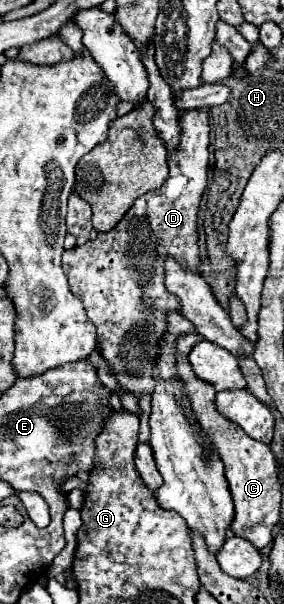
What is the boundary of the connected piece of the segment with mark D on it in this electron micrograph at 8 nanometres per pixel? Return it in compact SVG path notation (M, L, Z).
M192 109L180 117L182 137L176 155L168 157L170 177L160 189L148 191L134 201L130 211L120 219L120 223L106 233L98 233L94 241L80 247L64 251L62 269L68 277L70 291L84 305L88 319L98 329L98 349L102 359L112 367L120 389L132 391L140 401L142 395L152 397L156 379L152 379L152 367L156 365L156 351L160 351L160 339L164 337L164 327L168 323L168 311L180 313L180 301L168 289L164 289L164 259L174 257L184 269L198 269L200 249L198 249L198 209L206 189L208 173L208 145L210 145L210 125L206 109Z

